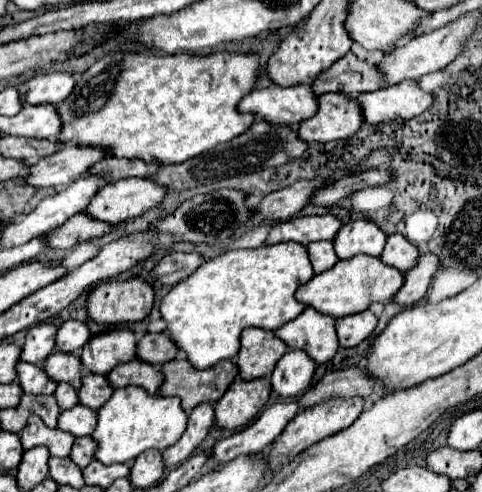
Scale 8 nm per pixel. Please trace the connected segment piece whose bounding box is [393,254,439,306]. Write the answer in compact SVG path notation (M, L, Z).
M435 254L419 256L417 264L403 272L405 284L399 288L397 296L393 296L393 302L399 304L399 306L417 304L425 296L425 292L427 292L427 288L431 284L433 274L437 272L437 268L439 268L439 260L437 260Z

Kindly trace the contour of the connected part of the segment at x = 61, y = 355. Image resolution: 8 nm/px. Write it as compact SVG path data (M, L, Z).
M53 352L51 356L47 356L43 364L43 370L47 372L47 376L51 376L51 380L67 382L75 390L81 388L81 368L83 366L79 358L73 354L65 354L65 352Z

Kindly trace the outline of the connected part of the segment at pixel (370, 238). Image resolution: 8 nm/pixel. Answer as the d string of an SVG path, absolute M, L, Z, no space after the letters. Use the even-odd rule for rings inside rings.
M351 220L349 224L343 224L333 240L335 254L341 260L347 260L357 254L369 254L379 256L385 246L387 236L383 230L371 222L371 220Z

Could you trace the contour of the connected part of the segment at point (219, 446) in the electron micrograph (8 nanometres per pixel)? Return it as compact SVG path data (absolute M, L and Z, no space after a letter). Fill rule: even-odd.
M279 402L261 412L261 416L251 422L247 428L235 432L233 436L219 440L213 446L211 458L213 466L225 464L233 460L239 454L253 454L253 452L263 452L267 450L273 440L285 430L285 426L295 418L299 412L299 404L295 402Z

